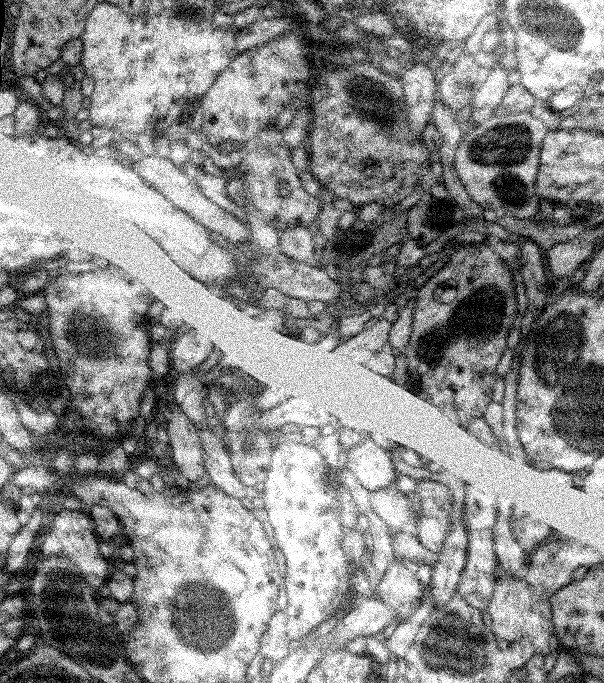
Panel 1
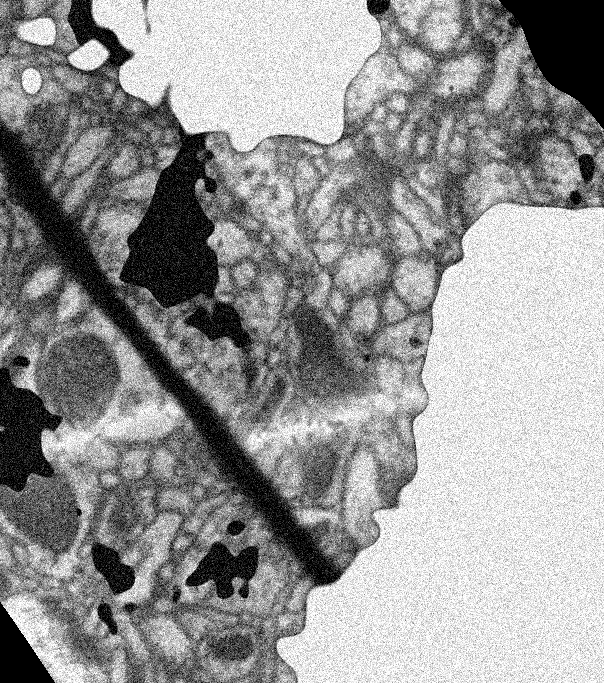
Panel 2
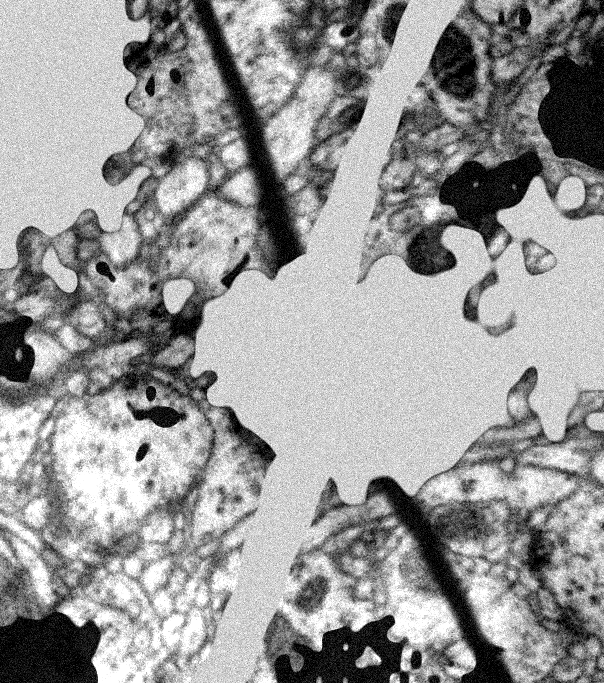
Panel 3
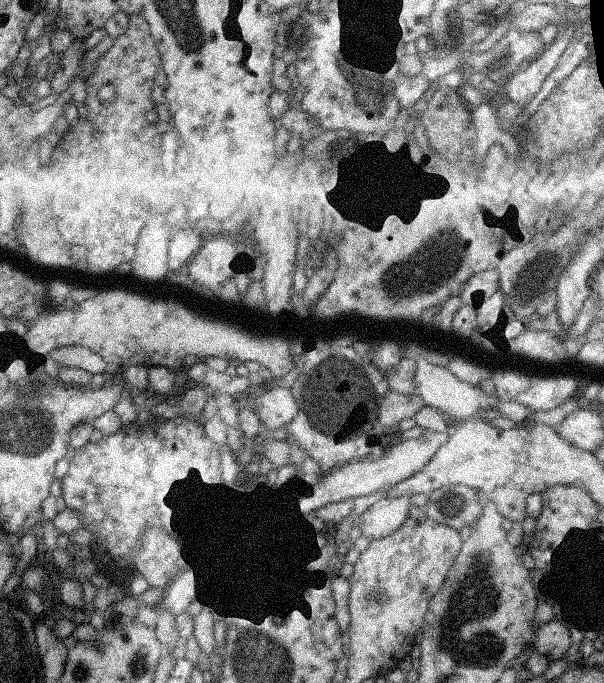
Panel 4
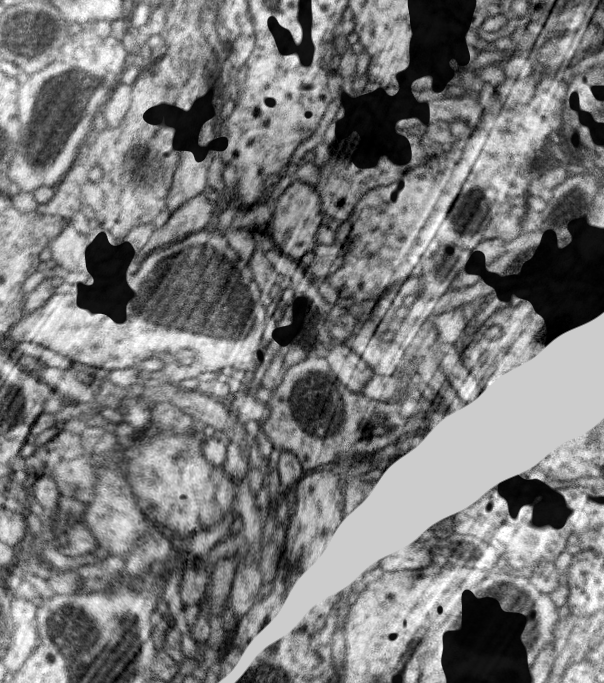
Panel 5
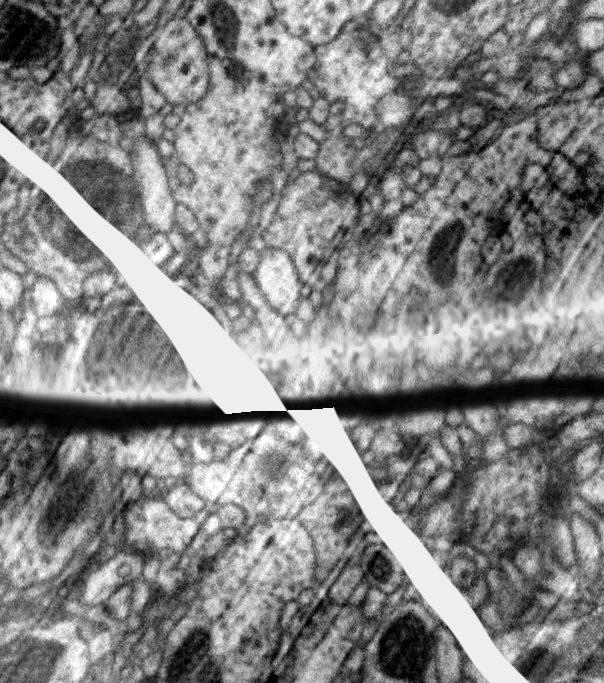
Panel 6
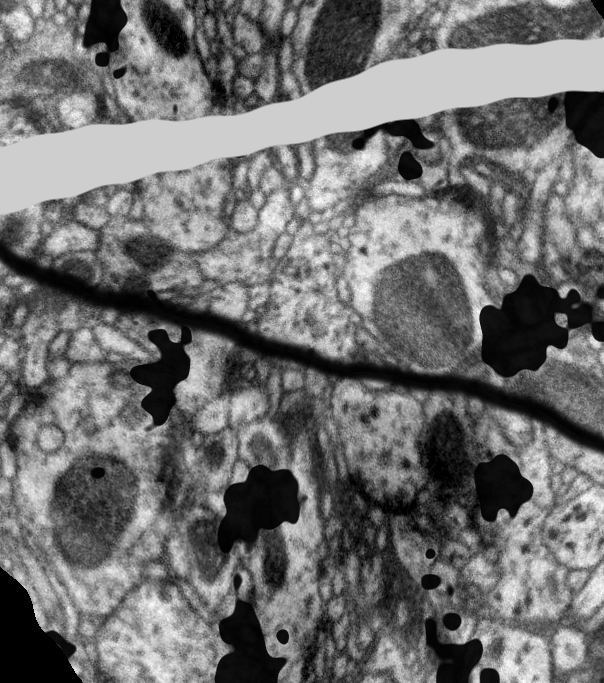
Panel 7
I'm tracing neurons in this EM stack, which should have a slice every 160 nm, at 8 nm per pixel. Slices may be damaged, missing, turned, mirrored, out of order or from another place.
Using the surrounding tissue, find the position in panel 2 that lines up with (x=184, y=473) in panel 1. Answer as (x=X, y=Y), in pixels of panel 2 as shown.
(x=360, y=142)

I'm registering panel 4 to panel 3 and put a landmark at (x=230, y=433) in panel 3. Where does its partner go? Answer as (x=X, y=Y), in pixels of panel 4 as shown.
(x=242, y=458)

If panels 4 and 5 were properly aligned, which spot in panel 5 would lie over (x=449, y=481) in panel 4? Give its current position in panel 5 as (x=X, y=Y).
(x=471, y=532)

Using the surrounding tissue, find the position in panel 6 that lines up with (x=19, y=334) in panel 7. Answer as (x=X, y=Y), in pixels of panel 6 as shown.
(x=529, y=487)

